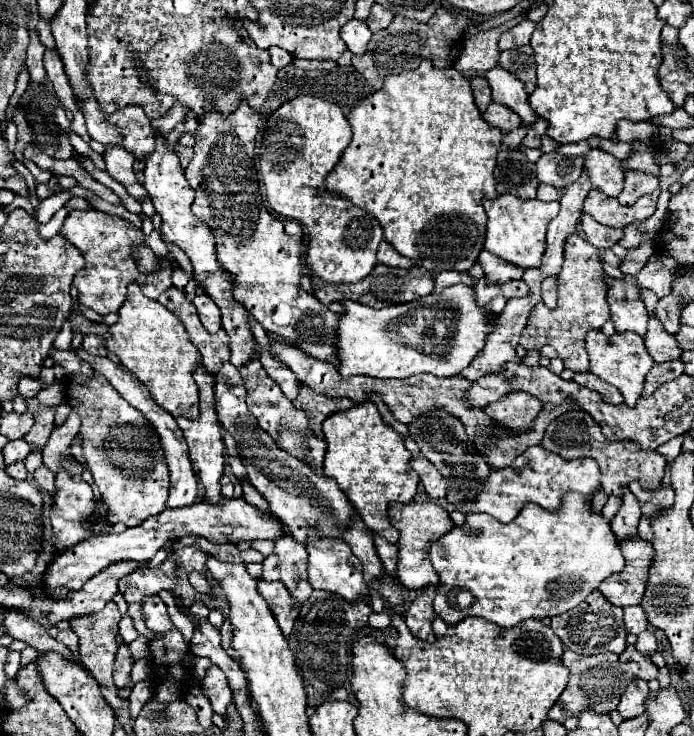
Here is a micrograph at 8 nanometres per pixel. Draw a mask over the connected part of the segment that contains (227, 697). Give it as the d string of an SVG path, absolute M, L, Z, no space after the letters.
M211 666L211 668L207 670L207 676L201 680L201 686L203 686L205 696L209 698L213 710L215 710L219 716L225 718L227 706L233 702L225 674L223 674L217 666Z

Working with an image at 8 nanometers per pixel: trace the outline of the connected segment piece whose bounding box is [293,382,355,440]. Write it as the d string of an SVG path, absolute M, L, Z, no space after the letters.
M299 382L299 396L293 400L293 406L305 410L313 433L323 440L323 420L337 410L353 408L355 402L349 398L327 398L323 394L315 394L311 388L307 388L307 384Z

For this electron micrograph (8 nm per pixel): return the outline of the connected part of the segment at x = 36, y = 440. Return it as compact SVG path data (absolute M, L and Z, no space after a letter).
M39 410L35 415L35 424L31 428L31 432L25 434L25 442L31 446L31 450L35 448L43 448L49 440L49 436L54 429L55 410Z

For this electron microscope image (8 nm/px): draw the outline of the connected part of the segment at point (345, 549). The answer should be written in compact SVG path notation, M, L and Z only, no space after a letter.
M309 532L309 582L317 590L329 590L337 596L343 596L349 602L359 602L369 596L369 588L365 584L361 572L361 560L351 552L347 542L341 540L321 540L317 532Z

